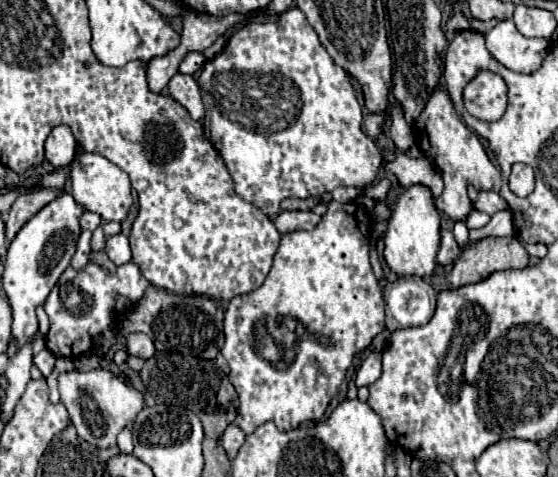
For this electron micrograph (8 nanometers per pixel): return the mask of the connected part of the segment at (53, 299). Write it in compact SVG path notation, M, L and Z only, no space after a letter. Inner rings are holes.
M133 262L117 266L117 272L111 276L97 264L87 264L85 270L73 270L71 266L57 280L55 288L47 296L43 308L49 316L49 332L45 338L47 348L59 356L61 348L69 350L71 358L77 358L95 348L95 338L105 332L115 318L115 294L125 294L131 302L139 302L149 282L141 276L139 268Z

